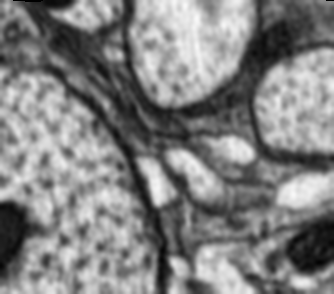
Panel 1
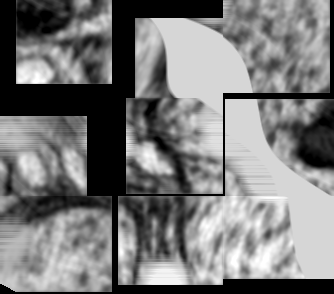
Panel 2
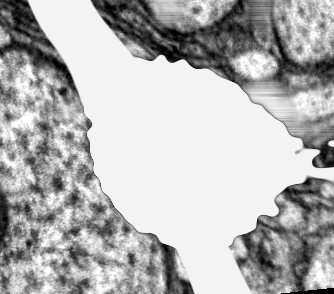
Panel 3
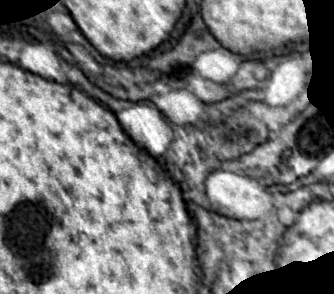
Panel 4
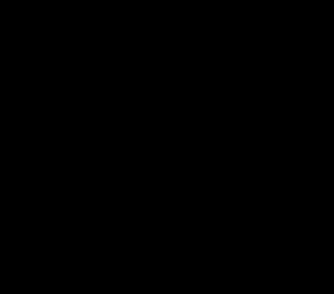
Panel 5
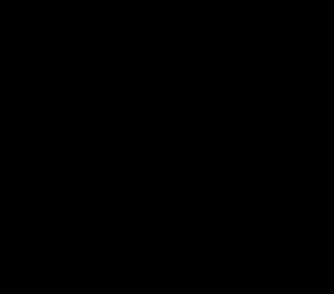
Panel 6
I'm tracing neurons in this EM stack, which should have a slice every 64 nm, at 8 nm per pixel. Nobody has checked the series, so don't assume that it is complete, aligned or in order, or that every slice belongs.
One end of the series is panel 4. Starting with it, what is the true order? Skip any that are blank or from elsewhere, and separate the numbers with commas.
4, 2, 1, 3

